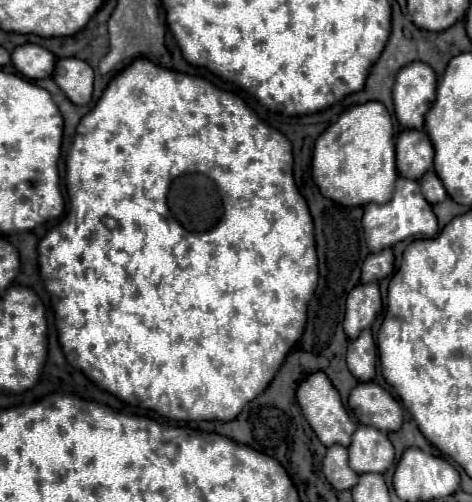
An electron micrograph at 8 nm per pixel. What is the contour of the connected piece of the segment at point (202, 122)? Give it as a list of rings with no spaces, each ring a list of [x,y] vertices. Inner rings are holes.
[[[136,59],[114,76],[96,107],[80,121],[66,165],[70,209],[38,243],[38,263],[44,285],[54,301],[58,341],[68,363],[80,369],[100,389],[130,405],[152,409],[162,417],[184,421],[232,421],[248,401],[264,391],[288,351],[300,339],[306,325],[306,307],[318,283],[314,225],[308,205],[294,185],[290,141],[286,135],[260,121],[236,93],[222,91],[208,79],[170,71],[148,59]],[[102,217],[112,217],[118,225],[108,229]]]

